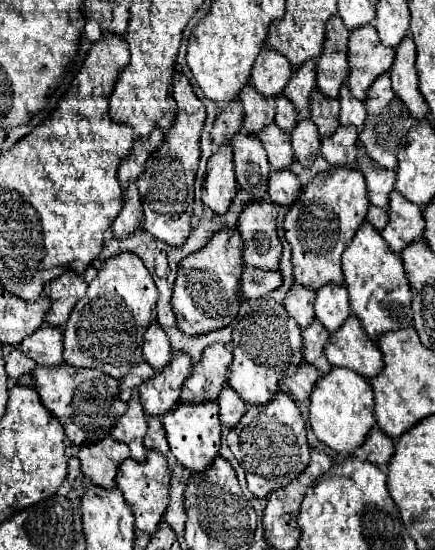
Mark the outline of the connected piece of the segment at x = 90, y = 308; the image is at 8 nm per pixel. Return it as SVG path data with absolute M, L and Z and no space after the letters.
M133 252L111 256L89 284L85 298L75 304L65 324L63 360L71 366L97 368L113 378L125 376L133 364L143 360L143 334L153 320L151 314L157 298L157 286L139 256L133 256Z

